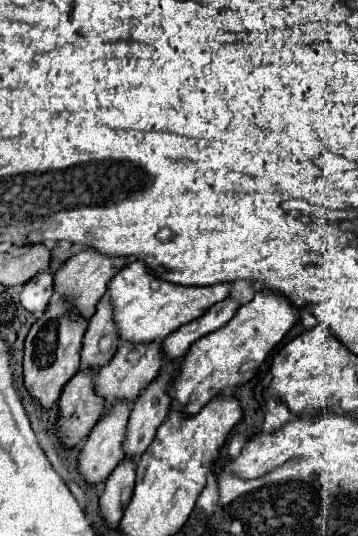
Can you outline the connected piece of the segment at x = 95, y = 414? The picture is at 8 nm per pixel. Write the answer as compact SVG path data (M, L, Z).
M80 370L66 386L60 396L60 438L72 448L76 446L98 422L104 412L102 396L94 392L94 380L98 372Z

